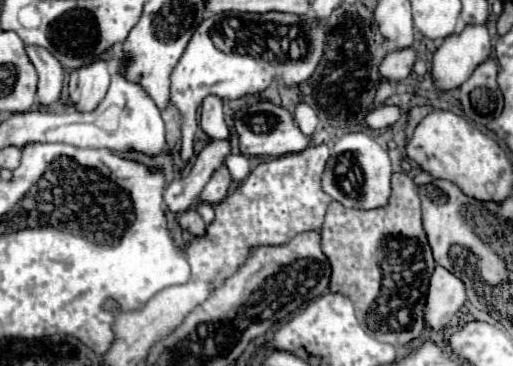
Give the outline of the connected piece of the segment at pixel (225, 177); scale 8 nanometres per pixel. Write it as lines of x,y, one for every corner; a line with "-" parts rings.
222,165
222,169
218,169
218,173
214,173
214,177
210,177
210,181
206,183
206,187
200,193
200,199
208,201
208,203
218,203
228,195
228,189
232,185
232,175
228,171
226,165

